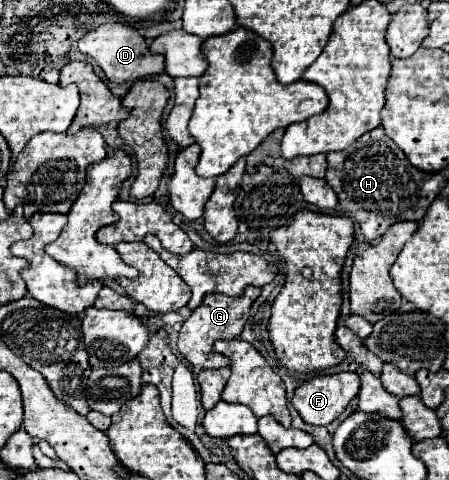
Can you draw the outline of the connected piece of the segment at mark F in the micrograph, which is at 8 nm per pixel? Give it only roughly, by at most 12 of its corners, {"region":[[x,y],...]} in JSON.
{"region":[[356,372],[316,376],[292,406],[312,426],[336,420],[360,390]]}

